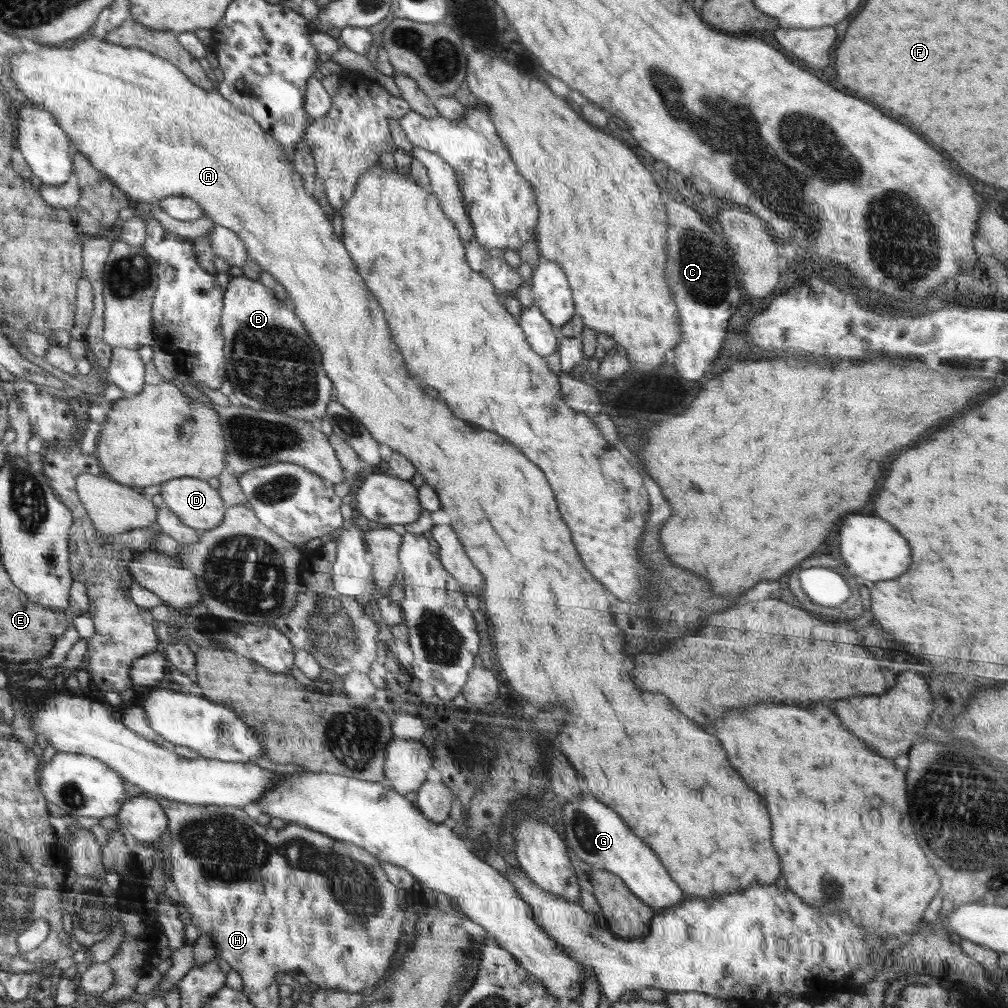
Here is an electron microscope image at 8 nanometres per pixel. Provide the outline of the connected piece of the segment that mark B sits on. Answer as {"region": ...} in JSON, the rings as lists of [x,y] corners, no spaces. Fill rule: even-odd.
{"region":[[[246,275],[231,277],[224,292],[224,310],[222,310],[222,336],[224,336],[224,356],[226,376],[232,385],[232,398],[236,403],[254,410],[264,410],[268,414],[276,411],[290,418],[309,420],[324,418],[327,414],[332,392],[332,382],[322,370],[323,358],[317,344],[310,338],[309,331],[300,317],[294,314],[290,304],[282,304],[273,290],[266,288],[260,280]]]}

